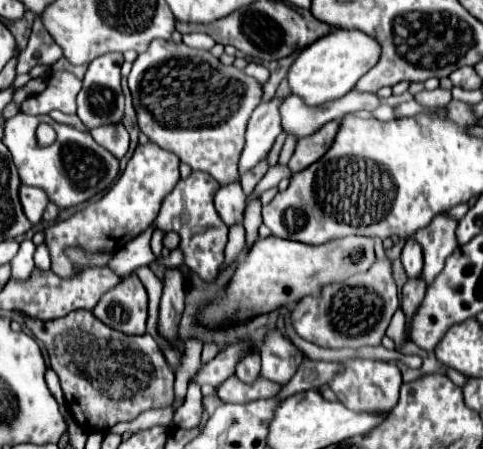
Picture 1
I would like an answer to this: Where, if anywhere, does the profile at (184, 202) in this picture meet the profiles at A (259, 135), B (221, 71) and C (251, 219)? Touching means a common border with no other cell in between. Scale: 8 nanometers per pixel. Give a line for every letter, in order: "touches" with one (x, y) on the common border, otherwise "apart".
A: apart
B: touches (208, 174)
C: apart

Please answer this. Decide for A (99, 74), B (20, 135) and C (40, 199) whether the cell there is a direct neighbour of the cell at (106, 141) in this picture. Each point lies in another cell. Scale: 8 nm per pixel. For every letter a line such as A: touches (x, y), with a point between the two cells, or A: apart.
A: touches (106, 126)
B: touches (103, 147)
C: apart

